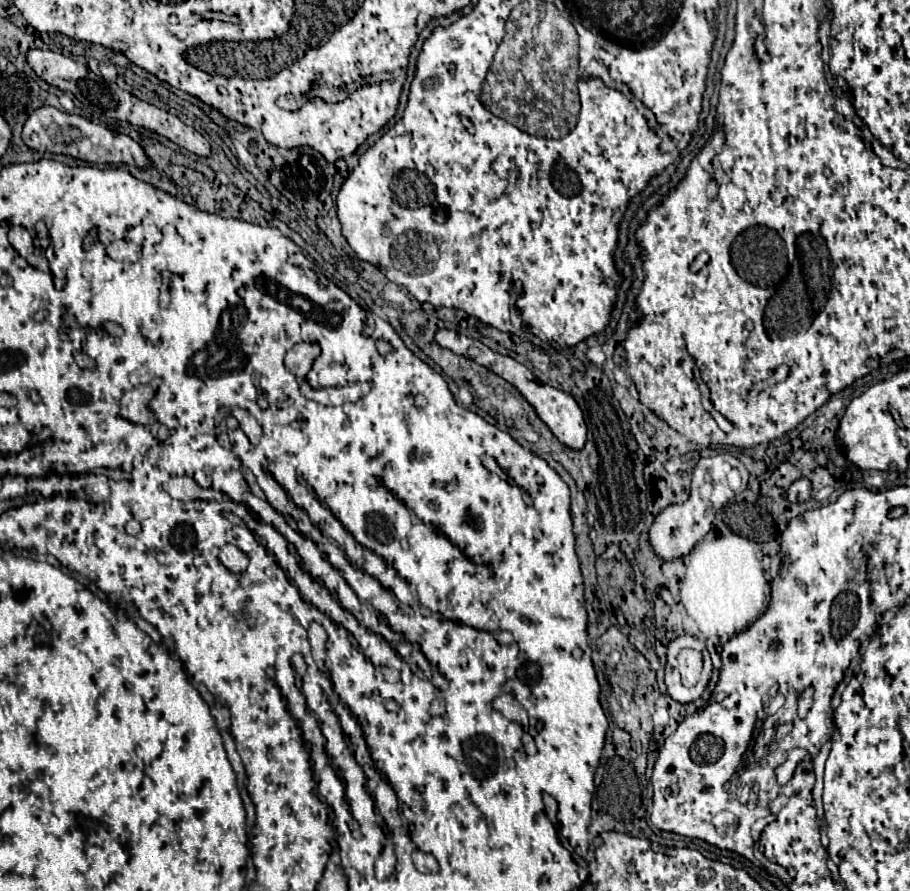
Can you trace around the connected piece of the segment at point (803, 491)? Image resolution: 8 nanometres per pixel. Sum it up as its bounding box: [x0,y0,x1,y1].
[788,479,810,503]

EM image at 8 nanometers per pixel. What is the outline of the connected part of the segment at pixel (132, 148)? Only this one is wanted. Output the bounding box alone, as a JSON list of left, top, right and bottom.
[22,107,146,165]

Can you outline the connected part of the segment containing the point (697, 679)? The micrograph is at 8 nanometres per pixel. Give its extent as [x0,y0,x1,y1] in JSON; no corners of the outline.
[666,635,712,703]

